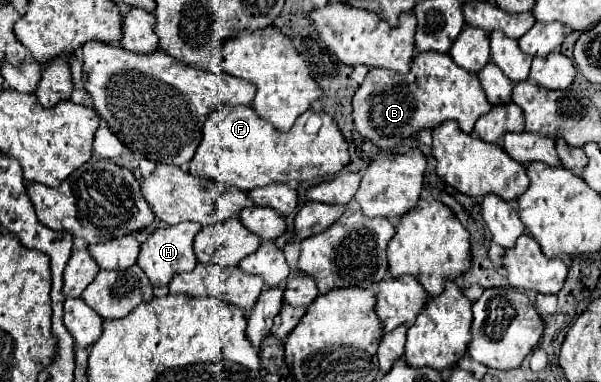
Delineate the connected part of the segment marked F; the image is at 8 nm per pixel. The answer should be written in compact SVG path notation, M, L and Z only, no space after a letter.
M221 107L221 111L213 111L205 121L201 143L189 163L189 173L213 180L217 187L249 191L275 181L311 181L315 177L333 175L347 163L347 141L333 117L325 111L315 113L309 109L297 117L291 131L281 133L251 107Z

